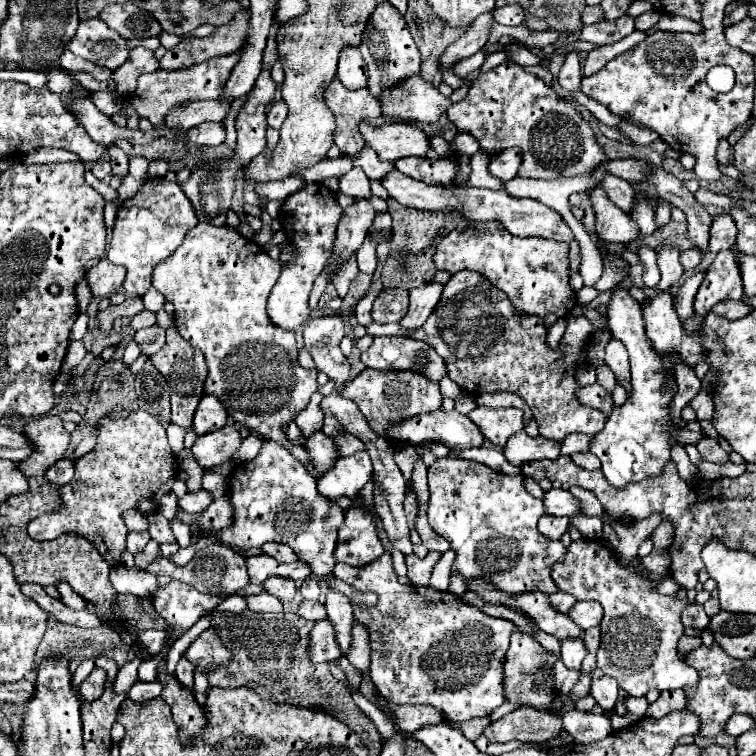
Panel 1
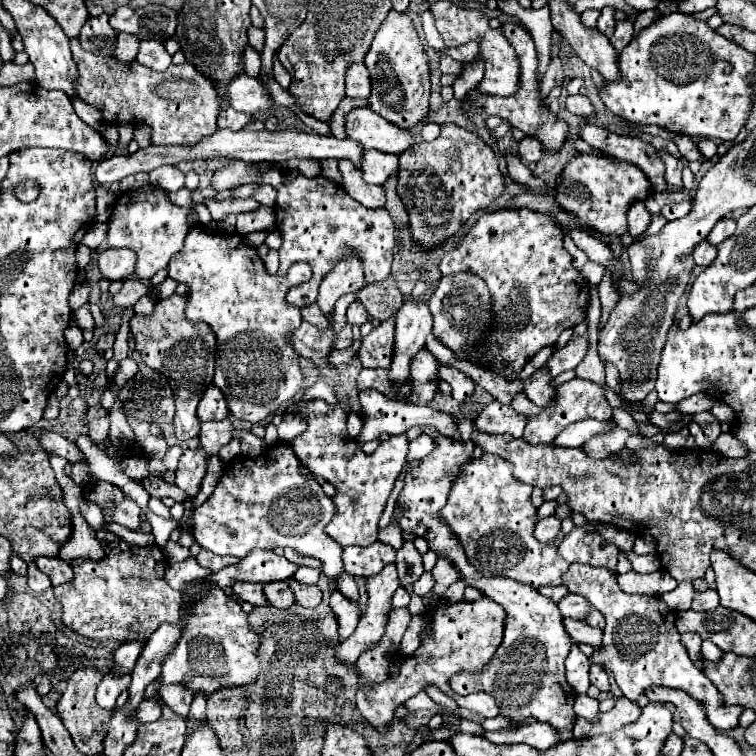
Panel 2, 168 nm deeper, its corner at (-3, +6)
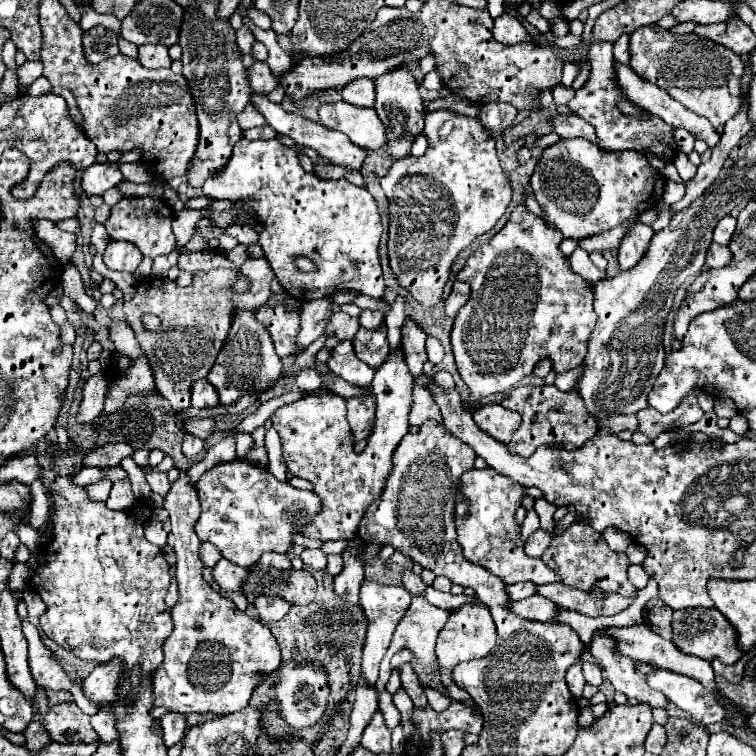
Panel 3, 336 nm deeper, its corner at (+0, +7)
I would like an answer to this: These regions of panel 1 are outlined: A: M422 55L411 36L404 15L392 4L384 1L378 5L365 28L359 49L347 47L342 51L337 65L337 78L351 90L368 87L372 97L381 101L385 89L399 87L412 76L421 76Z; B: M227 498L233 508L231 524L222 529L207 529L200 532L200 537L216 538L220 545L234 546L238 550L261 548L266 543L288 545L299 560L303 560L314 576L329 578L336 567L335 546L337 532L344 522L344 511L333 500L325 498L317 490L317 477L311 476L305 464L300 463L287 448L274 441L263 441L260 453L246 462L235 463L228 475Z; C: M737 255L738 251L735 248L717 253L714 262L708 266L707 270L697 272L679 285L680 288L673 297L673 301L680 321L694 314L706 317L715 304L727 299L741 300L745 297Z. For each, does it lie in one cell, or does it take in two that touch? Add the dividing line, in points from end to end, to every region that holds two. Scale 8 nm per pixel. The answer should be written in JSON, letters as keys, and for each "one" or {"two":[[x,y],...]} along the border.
{"A":{"two":[[359,49],[360,57],[368,72],[367,86]]},"B":"one","C":{"two":[[705,271],[703,279],[695,291],[693,300],[693,310],[695,313]]}}

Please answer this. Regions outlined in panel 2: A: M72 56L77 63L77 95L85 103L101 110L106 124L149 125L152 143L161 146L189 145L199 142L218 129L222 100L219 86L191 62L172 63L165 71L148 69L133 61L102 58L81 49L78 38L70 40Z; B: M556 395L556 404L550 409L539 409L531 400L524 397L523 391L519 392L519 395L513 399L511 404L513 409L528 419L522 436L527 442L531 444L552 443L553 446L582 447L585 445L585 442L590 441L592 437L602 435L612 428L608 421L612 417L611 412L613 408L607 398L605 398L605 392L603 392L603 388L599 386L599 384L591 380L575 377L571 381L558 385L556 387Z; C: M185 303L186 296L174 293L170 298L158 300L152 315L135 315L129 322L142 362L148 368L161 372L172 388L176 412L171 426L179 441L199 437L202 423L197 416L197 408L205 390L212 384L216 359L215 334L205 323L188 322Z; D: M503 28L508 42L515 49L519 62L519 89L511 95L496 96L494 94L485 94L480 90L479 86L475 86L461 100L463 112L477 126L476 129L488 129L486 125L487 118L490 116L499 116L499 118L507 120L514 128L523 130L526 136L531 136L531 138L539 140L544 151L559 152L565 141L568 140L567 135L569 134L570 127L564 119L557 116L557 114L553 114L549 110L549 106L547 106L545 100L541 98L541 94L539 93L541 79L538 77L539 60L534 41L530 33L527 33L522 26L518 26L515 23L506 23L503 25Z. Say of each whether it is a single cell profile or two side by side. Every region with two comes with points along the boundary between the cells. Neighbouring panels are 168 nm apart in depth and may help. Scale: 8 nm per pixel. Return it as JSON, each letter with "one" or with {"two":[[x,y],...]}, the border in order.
{"A":"one","B":{"two":[[607,421],[594,418],[578,419],[567,424],[553,438],[552,443]]},"C":"one","D":"one"}

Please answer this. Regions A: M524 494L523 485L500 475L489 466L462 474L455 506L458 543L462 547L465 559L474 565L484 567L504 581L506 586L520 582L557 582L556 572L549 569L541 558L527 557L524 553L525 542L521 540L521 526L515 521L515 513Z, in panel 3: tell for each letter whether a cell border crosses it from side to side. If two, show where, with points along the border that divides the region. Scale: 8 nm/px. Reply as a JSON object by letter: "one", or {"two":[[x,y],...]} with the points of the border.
{"A":"one"}

